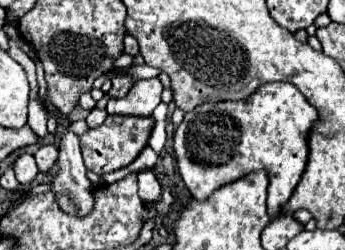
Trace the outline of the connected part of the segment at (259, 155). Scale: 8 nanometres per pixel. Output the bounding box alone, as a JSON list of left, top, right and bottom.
[173,82,317,216]

